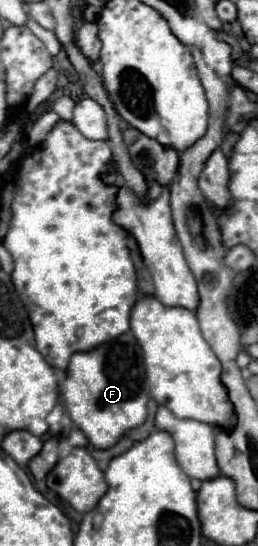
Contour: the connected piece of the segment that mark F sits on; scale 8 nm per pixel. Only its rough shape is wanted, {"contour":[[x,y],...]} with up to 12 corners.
{"contour":[[132,332],[72,354],[62,400],[92,446],[146,420]]}

